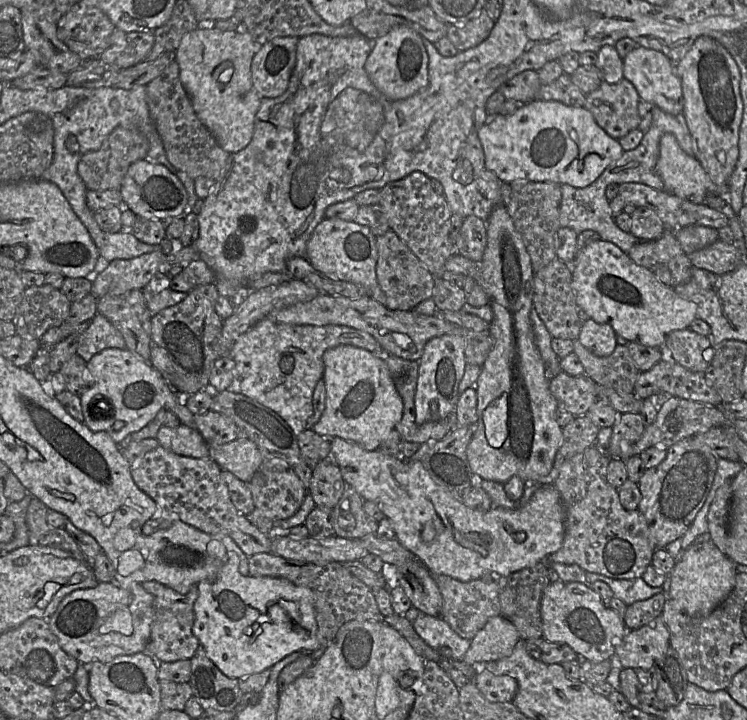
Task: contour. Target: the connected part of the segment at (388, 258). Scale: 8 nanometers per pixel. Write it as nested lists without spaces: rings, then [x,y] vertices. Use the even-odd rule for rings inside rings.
[[[393,231],[376,237],[378,258],[376,276],[378,283],[387,297],[390,310],[413,310],[420,302],[433,295],[435,279],[418,257]]]

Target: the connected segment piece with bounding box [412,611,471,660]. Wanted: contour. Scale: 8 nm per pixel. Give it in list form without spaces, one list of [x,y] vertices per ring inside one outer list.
[[[419,611],[412,623],[413,629],[432,649],[449,647],[453,660],[462,660],[471,640],[459,636],[441,616],[431,616]]]

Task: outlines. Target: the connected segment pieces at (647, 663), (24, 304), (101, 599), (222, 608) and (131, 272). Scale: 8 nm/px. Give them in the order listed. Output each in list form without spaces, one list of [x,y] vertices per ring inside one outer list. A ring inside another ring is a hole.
[[[658,616],[639,629],[627,630],[622,641],[616,646],[613,657],[619,659],[623,668],[649,669],[657,665],[669,647],[669,630],[663,618]]]
[[[51,285],[25,288],[13,319],[16,335],[39,340],[49,328],[66,321],[70,305],[60,289]]]
[[[98,583],[94,588],[78,589],[65,596],[47,621],[60,647],[79,663],[89,666],[119,655],[146,652],[154,621],[154,599],[138,583],[132,583],[128,589]]]
[[[230,553],[230,558],[215,578],[201,581],[196,586],[198,597],[194,603],[193,634],[207,656],[226,676],[243,678],[271,669],[293,652],[313,652],[320,648],[317,640],[314,595],[310,589],[283,578],[244,576],[239,572],[239,558],[235,553]]]
[[[159,250],[132,259],[115,259],[100,273],[93,275],[90,294],[98,300],[107,293],[142,290],[164,261],[165,255]]]

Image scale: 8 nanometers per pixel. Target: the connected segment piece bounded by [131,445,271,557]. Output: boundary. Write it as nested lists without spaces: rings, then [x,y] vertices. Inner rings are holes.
[[[160,445],[131,466],[134,483],[157,505],[157,510],[150,520],[164,518],[158,525],[158,530],[171,526],[173,521],[179,519],[204,533],[225,534],[231,537],[247,557],[258,553],[270,553],[271,537],[262,533],[237,511],[230,499],[221,471],[210,457],[181,456]]]

